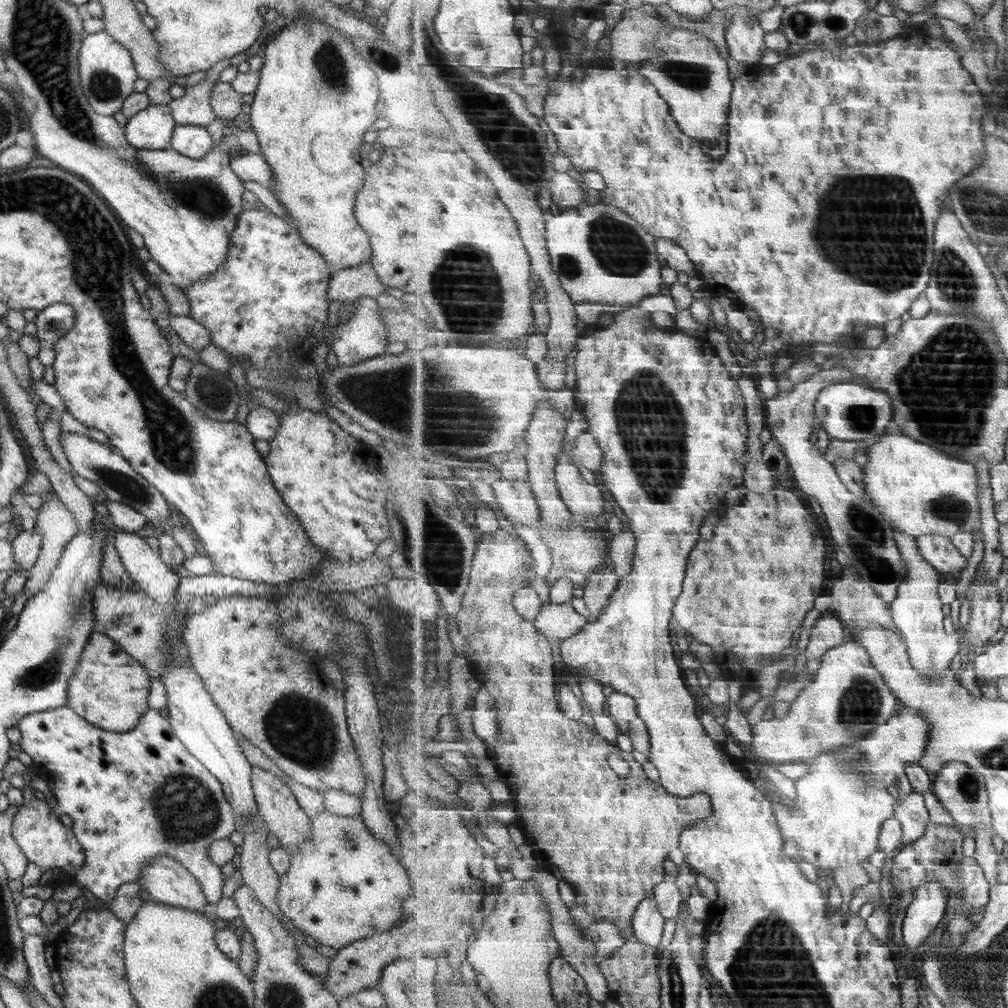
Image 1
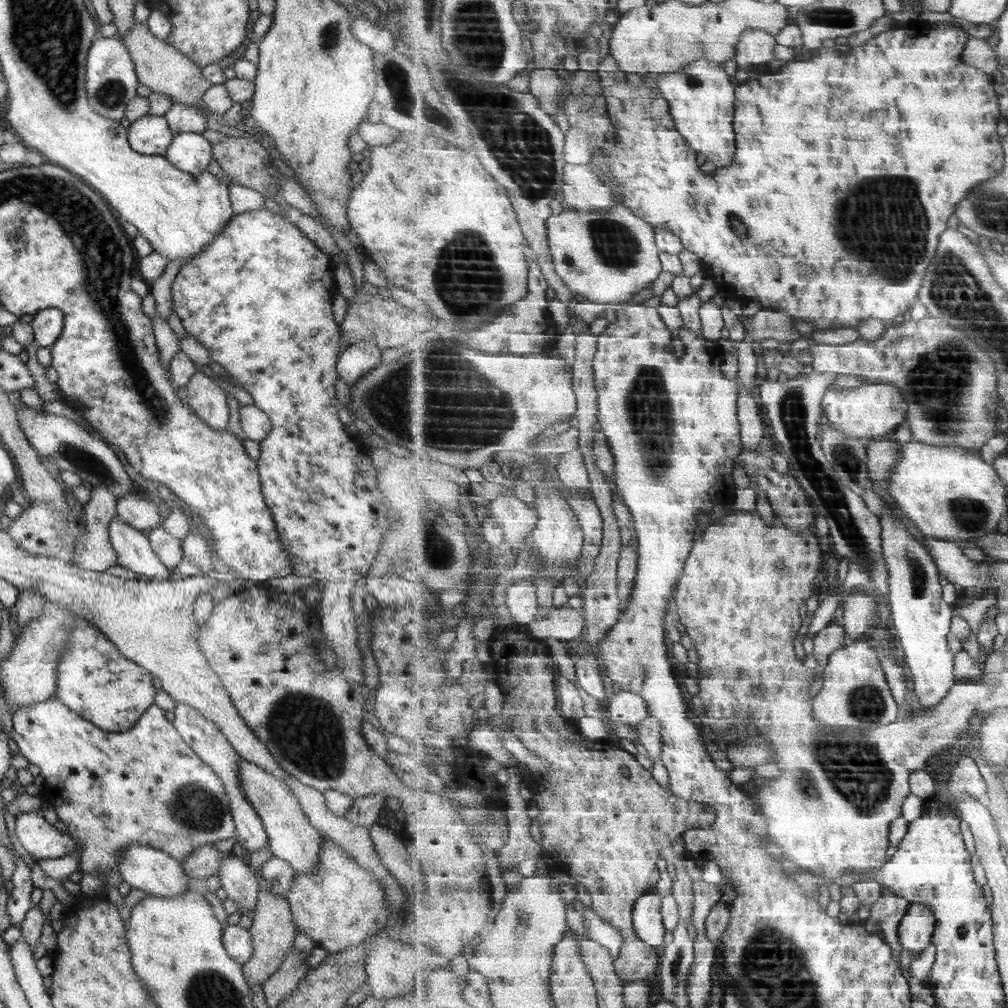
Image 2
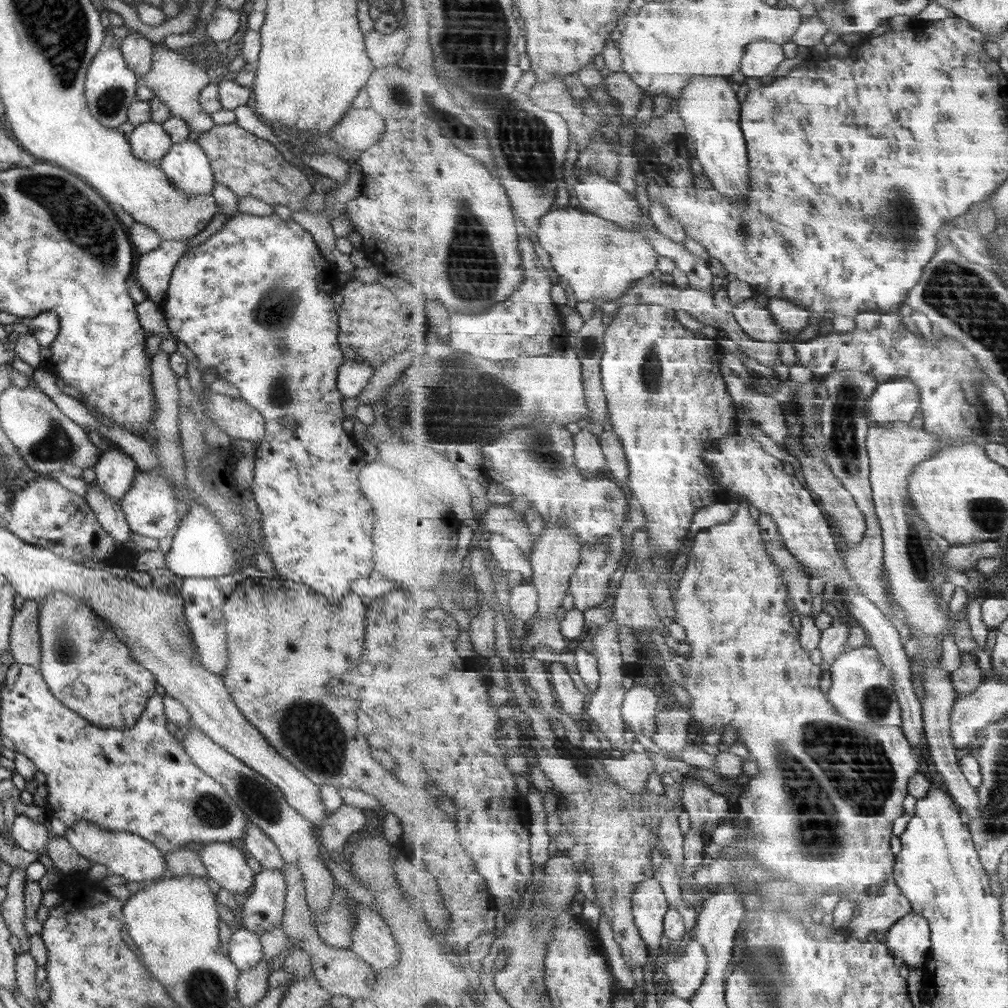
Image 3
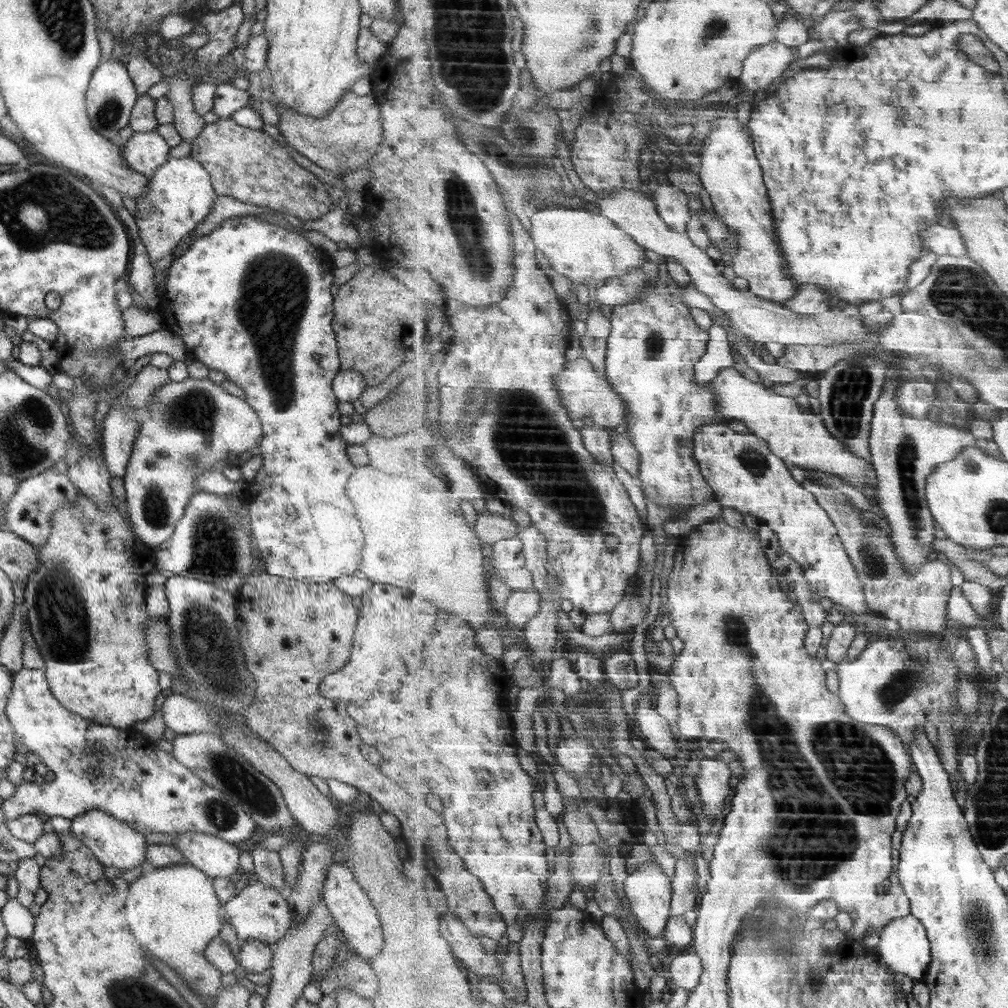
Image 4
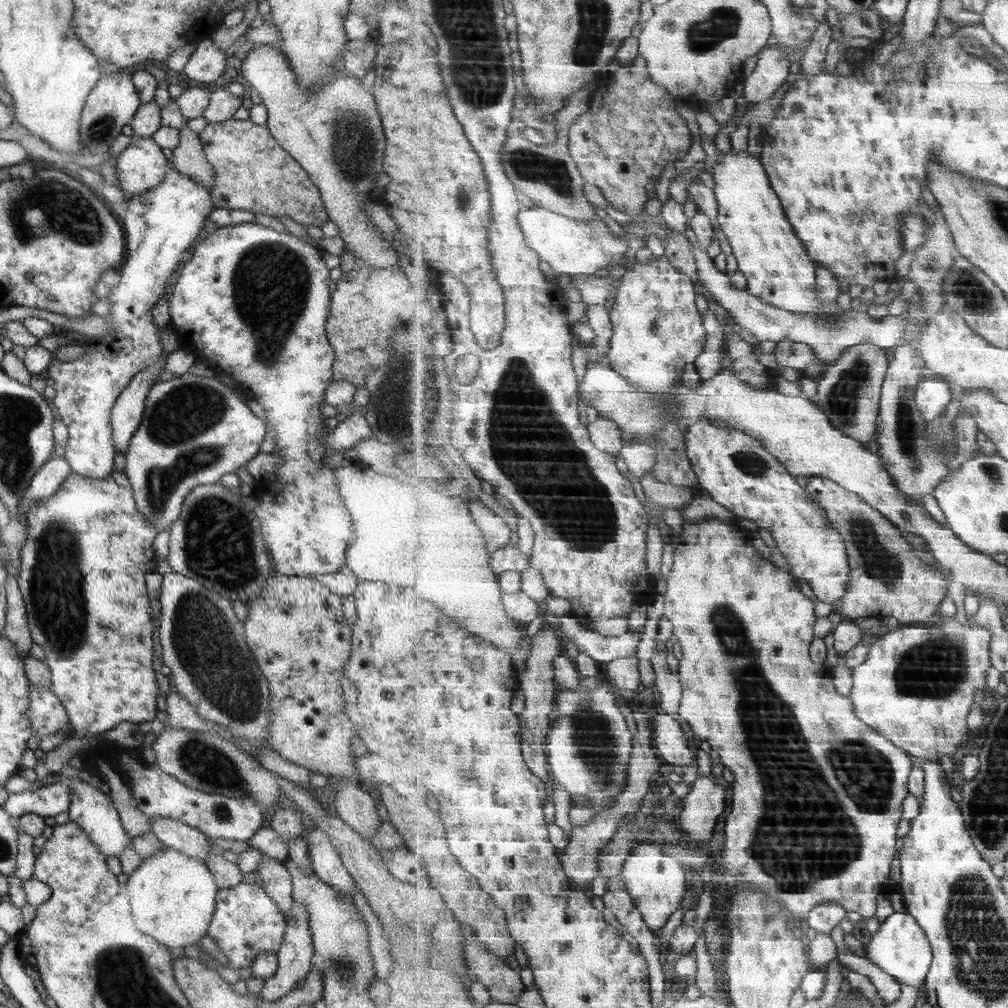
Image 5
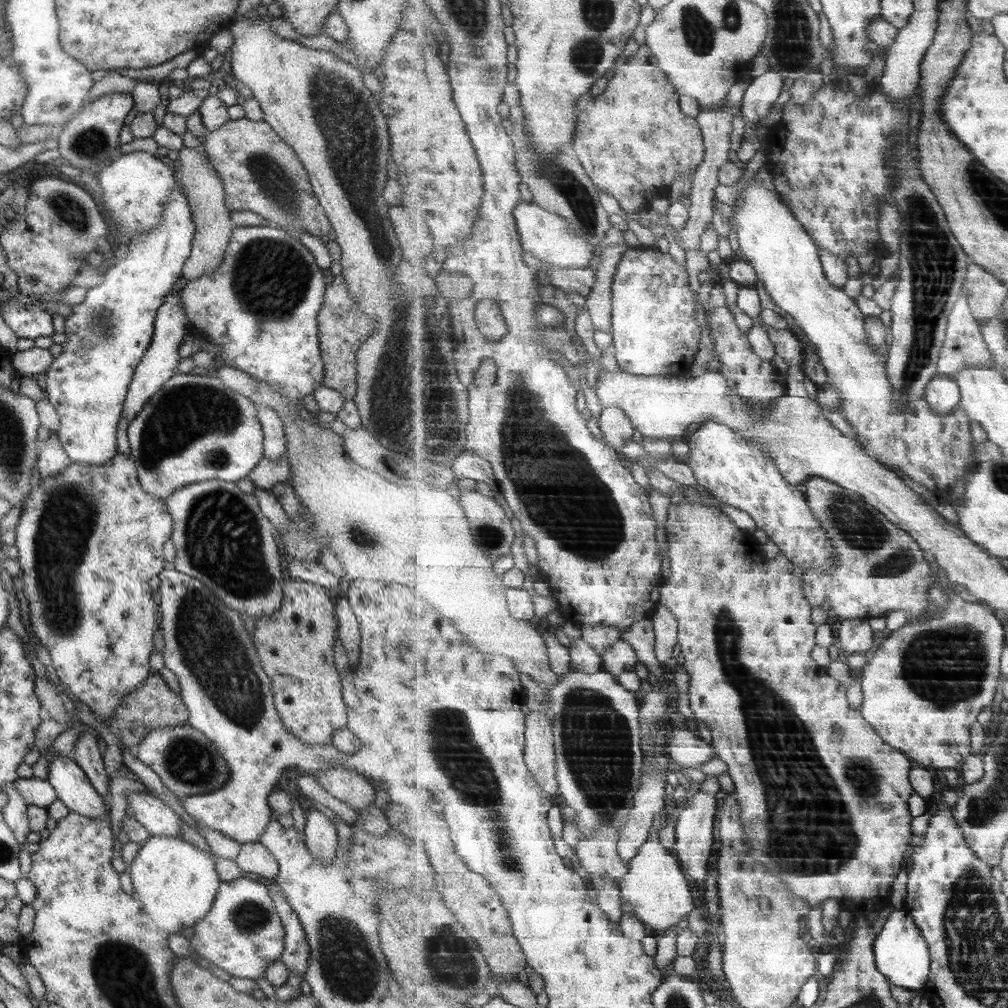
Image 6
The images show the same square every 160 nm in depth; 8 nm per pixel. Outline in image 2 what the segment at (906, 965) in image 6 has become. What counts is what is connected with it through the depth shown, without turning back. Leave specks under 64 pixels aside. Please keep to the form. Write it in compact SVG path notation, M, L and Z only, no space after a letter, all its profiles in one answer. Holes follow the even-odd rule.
M911 903L907 915L899 925L899 939L903 948L907 949L912 958L931 947L938 924L935 911L931 906Z

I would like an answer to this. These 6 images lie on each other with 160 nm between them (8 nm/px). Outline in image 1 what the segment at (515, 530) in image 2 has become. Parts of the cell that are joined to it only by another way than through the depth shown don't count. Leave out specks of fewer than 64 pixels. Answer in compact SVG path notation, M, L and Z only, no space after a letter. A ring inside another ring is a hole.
M497 479L492 482L495 497L501 507L503 522L519 522L528 527L538 526L541 517L539 502L535 499L533 489L529 480L526 482L512 482Z

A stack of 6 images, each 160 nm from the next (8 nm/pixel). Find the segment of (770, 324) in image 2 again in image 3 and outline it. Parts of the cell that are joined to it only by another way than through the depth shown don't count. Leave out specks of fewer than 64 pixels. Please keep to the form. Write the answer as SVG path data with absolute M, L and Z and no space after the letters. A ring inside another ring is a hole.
M773 297L769 299L768 307L784 333L788 335L795 336L809 326L812 312L799 303L783 297Z

